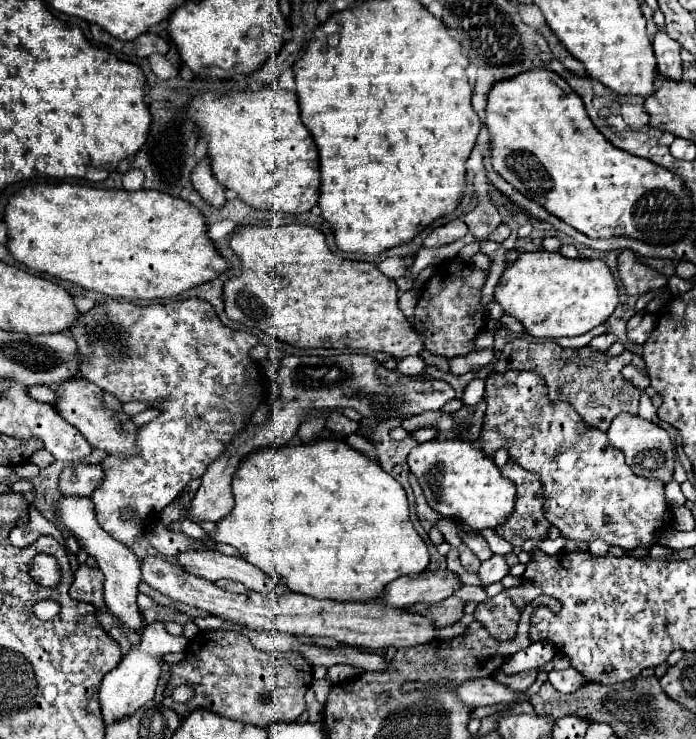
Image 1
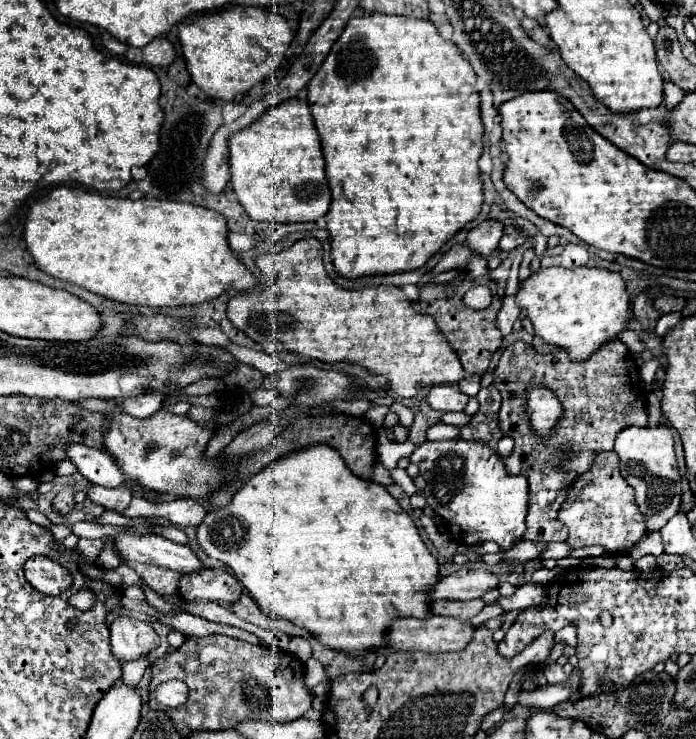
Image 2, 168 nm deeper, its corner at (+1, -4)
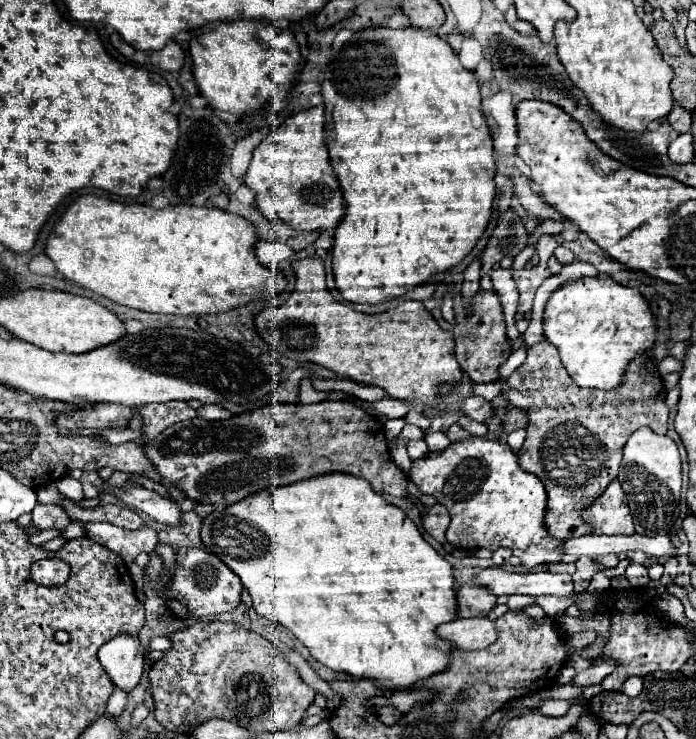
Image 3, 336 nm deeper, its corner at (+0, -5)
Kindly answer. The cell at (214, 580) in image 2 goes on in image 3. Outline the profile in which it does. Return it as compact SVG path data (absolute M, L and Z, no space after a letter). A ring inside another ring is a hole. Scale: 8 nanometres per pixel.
M183 548L183 552L177 552L177 568L173 572L173 580L171 580L171 588L161 590L155 584L157 574L163 568L163 560L159 556L151 556L147 568L145 568L145 576L151 584L151 588L165 600L167 610L171 610L177 618L201 618L205 614L221 614L221 612L229 612L233 610L239 602L241 602L241 580L213 554L199 550L199 548Z

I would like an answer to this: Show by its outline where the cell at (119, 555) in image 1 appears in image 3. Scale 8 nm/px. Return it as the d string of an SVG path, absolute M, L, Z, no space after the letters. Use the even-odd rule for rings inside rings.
M121 634L99 648L99 662L115 686L131 690L141 680L147 648L139 636Z

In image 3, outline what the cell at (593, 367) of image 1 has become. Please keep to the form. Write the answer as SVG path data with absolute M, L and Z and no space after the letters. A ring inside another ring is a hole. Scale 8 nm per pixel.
M543 340L527 348L525 362L503 382L501 396L509 400L513 406L519 406L521 412L527 416L527 438L519 448L519 466L535 474L545 490L547 490L547 510L545 510L545 526L549 534L557 540L567 540L575 536L589 534L589 526L581 520L579 510L599 496L611 480L617 478L621 466L621 448L625 446L627 438L641 426L649 426L657 434L667 434L667 420L669 408L665 404L665 388L663 380L655 370L655 362L649 356L635 356L623 374L623 382L613 390L597 390L597 388L581 388L577 386L567 370L561 364L557 348Z

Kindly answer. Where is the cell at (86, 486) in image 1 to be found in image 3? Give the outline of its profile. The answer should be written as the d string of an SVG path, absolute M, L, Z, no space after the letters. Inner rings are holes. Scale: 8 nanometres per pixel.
M37 504L33 510L33 524L41 530L59 528L63 530L71 522L69 514L59 504Z

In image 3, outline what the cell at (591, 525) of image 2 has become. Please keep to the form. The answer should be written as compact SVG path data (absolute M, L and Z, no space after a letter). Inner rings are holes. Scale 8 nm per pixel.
M613 480L601 496L597 496L587 508L583 508L581 518L591 526L593 534L635 534L633 516L629 512L619 480Z

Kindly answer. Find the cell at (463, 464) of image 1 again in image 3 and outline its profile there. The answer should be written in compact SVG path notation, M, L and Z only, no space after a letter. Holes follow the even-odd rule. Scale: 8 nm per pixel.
M471 436L467 440L459 440L449 444L441 452L429 452L423 458L413 462L411 468L411 480L419 486L421 492L435 496L439 504L443 504L449 510L451 524L447 528L447 542L455 548L473 550L473 548L511 548L513 554L521 560L525 568L535 568L539 564L549 562L561 562L561 552L557 552L557 546L561 540L555 540L549 536L543 516L545 516L545 488L539 478L525 472L517 464L517 454L499 440L487 440Z

